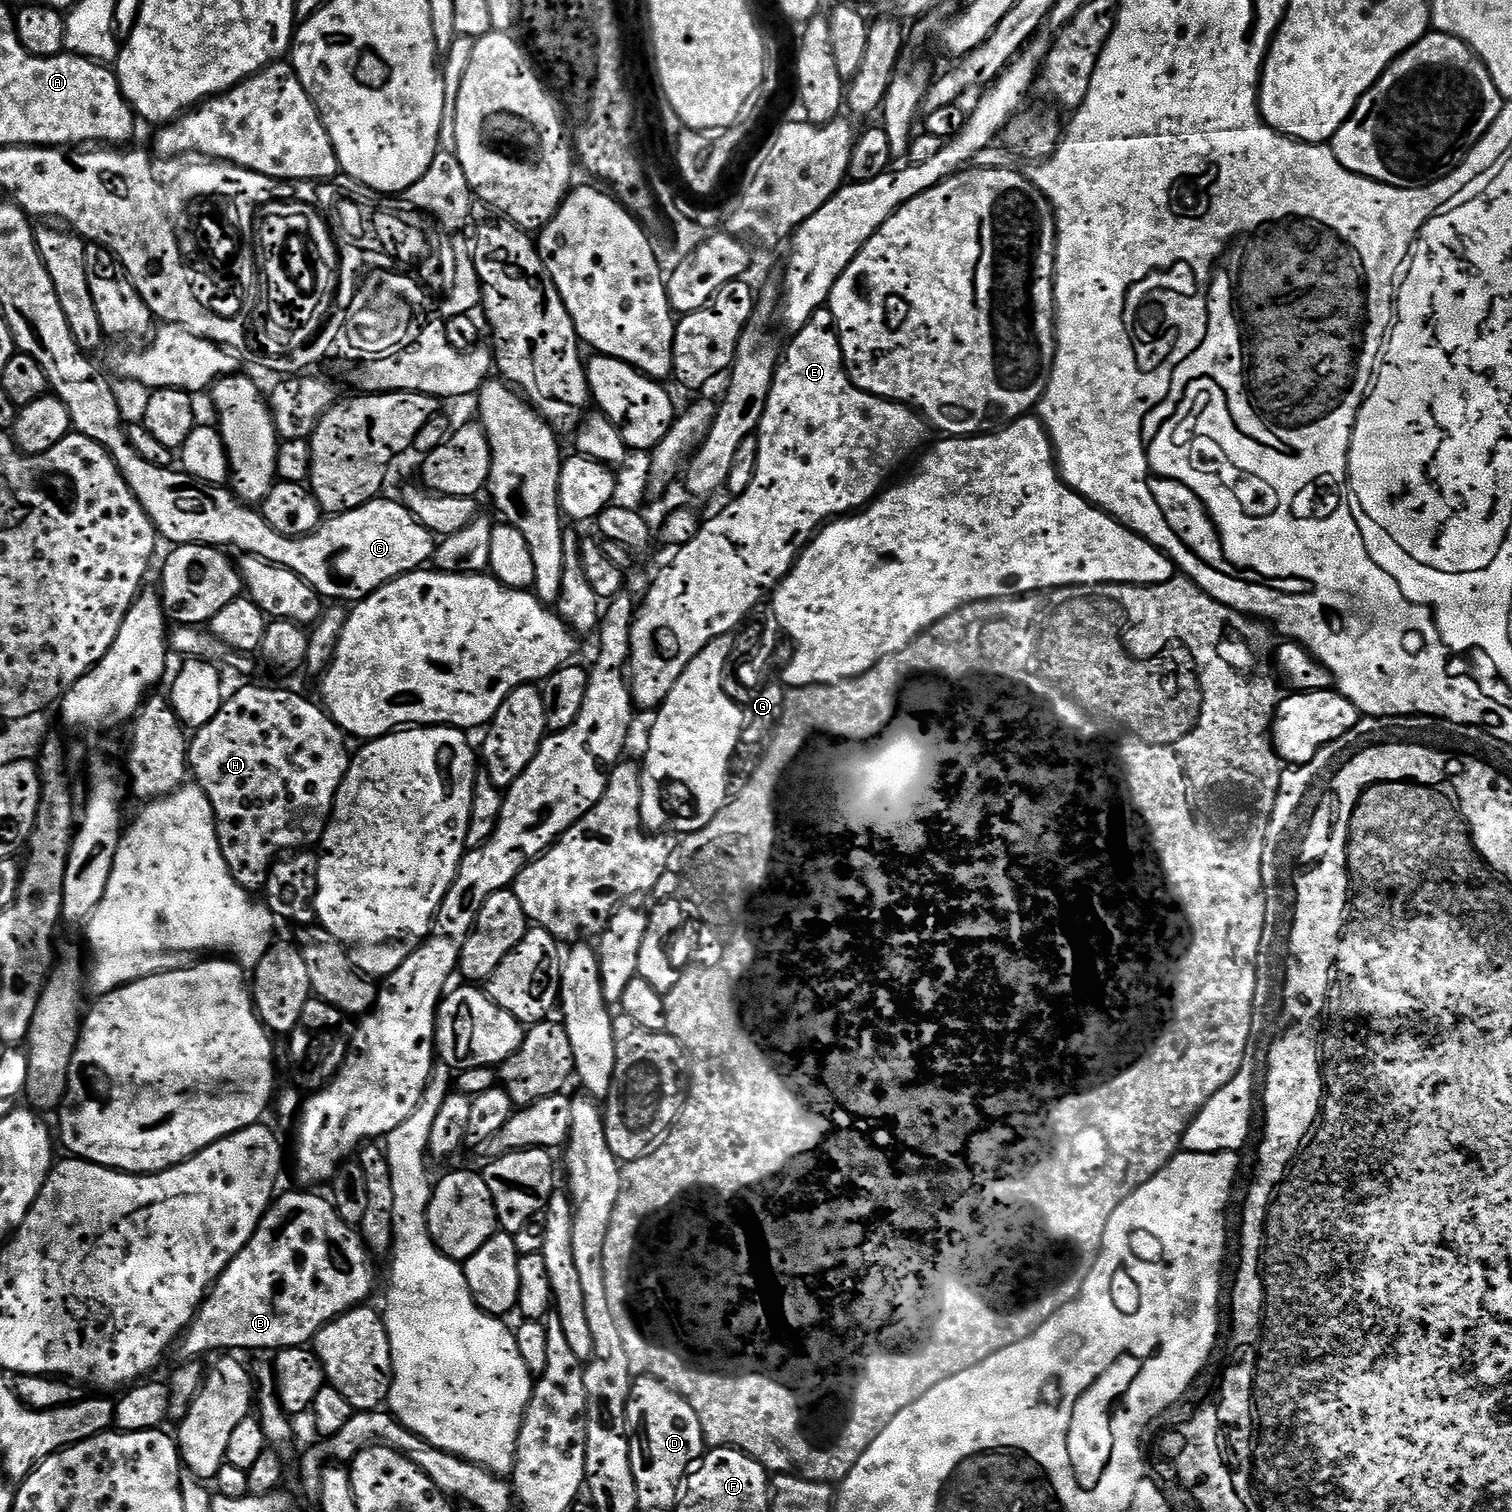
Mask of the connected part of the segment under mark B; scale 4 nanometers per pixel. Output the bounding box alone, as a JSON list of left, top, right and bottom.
[178,1190,376,1362]

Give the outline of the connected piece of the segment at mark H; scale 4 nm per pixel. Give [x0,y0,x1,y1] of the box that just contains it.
[188,684,350,894]

